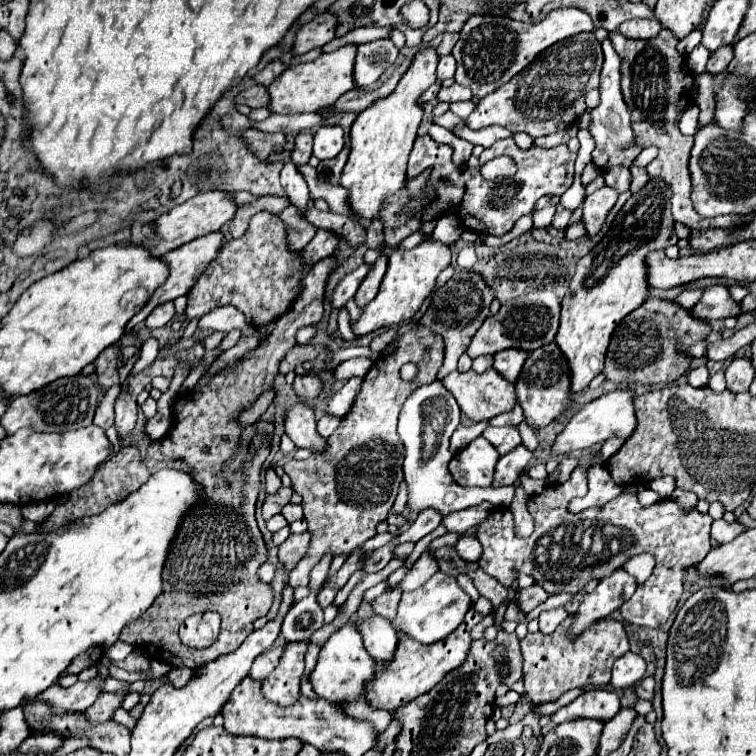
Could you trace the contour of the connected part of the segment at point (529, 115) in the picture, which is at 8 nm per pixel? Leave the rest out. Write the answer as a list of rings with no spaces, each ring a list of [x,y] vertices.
[[[592,31],[558,41],[542,55],[538,55],[538,59],[510,83],[480,99],[474,113],[466,119],[466,125],[470,129],[502,125],[512,133],[524,131],[530,137],[542,137],[556,133],[558,129],[566,129],[574,123],[574,119],[580,119],[584,115],[584,95],[590,89],[598,87],[602,63],[602,47]]]

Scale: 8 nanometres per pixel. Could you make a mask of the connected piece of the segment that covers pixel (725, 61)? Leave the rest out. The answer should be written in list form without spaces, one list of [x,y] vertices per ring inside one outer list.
[[[726,45],[726,47],[722,47],[722,49],[718,49],[710,55],[710,61],[708,61],[706,69],[708,69],[708,73],[714,73],[714,75],[724,73],[732,59],[734,59],[734,47]]]

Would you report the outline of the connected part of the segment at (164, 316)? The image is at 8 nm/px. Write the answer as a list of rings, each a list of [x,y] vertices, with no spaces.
[[[168,301],[158,305],[148,317],[146,317],[145,325],[150,327],[150,329],[156,329],[156,327],[162,327],[166,323],[170,323],[170,319],[174,317],[174,303],[173,301]]]

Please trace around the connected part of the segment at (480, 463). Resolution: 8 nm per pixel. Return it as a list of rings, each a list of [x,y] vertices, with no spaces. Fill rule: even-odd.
[[[476,437],[450,461],[450,473],[462,487],[490,487],[500,453],[484,437]]]

